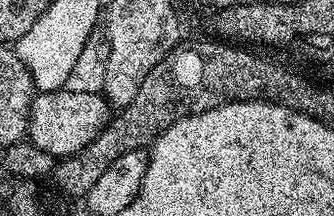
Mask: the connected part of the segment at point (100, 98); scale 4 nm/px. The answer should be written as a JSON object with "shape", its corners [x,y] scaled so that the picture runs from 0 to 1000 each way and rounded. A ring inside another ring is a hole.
{"shape":[[[177,407],[168,426],[114,421],[87,495],[81,648],[168,731],[246,704],[332,551],[332,486],[302,426],[219,426]]]}

